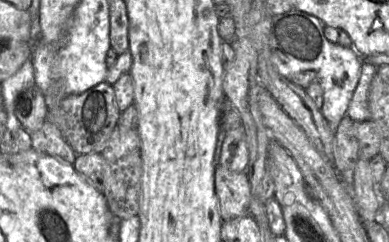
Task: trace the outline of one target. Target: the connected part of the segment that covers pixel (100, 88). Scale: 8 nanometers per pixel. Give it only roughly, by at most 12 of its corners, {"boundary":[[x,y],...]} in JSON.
{"boundary":[[105,81],[64,95],[49,119],[78,155],[101,153],[118,125]]}

